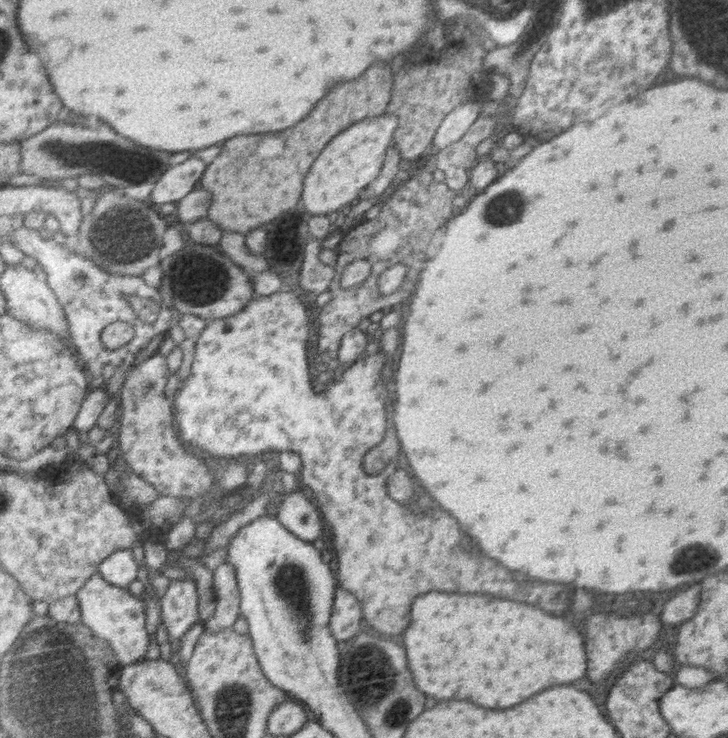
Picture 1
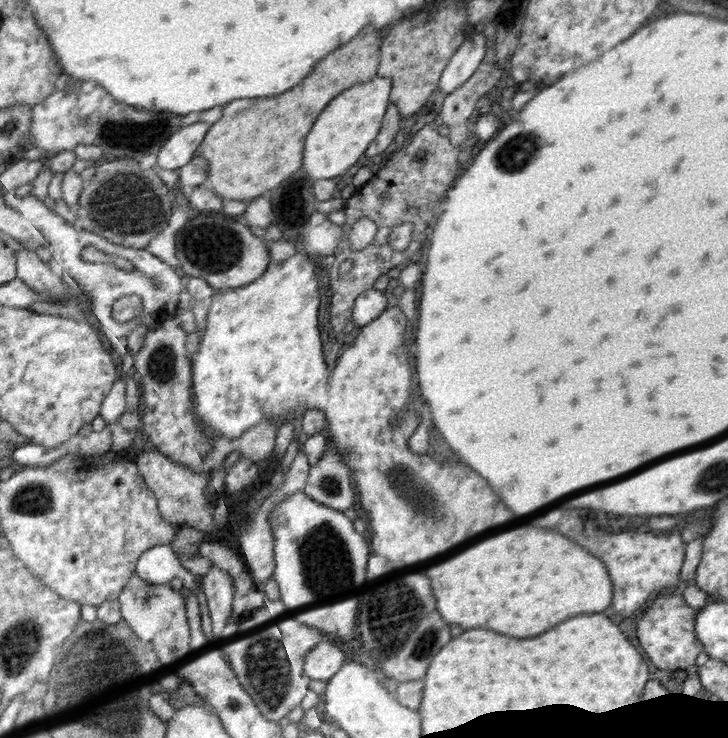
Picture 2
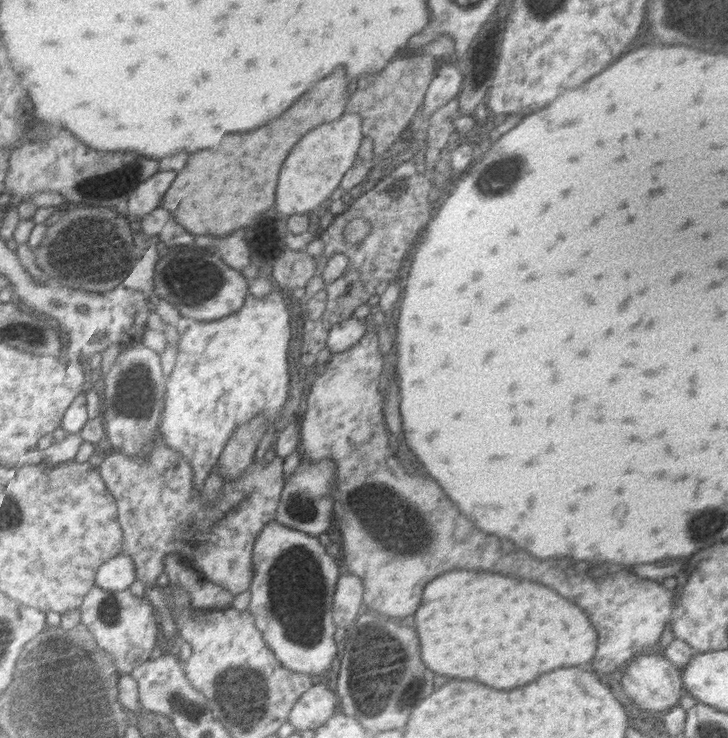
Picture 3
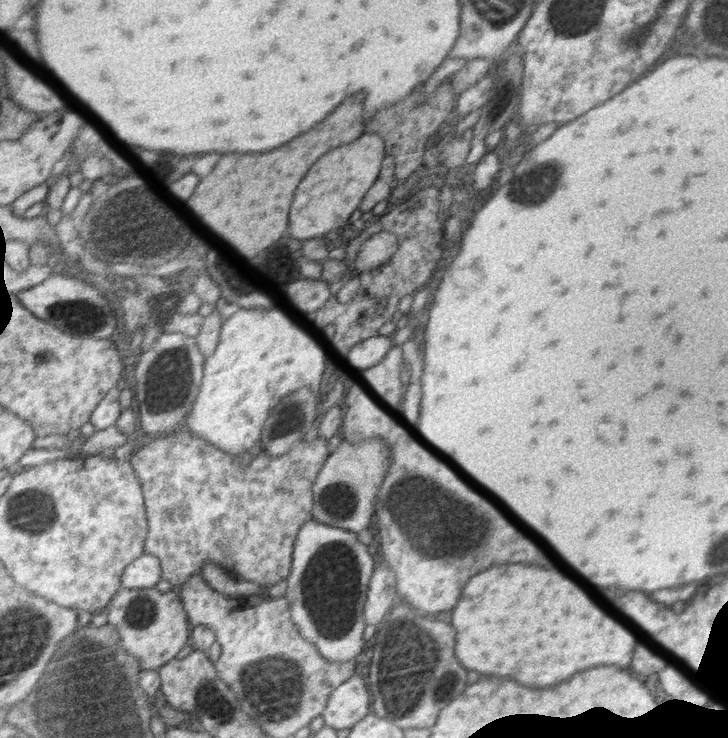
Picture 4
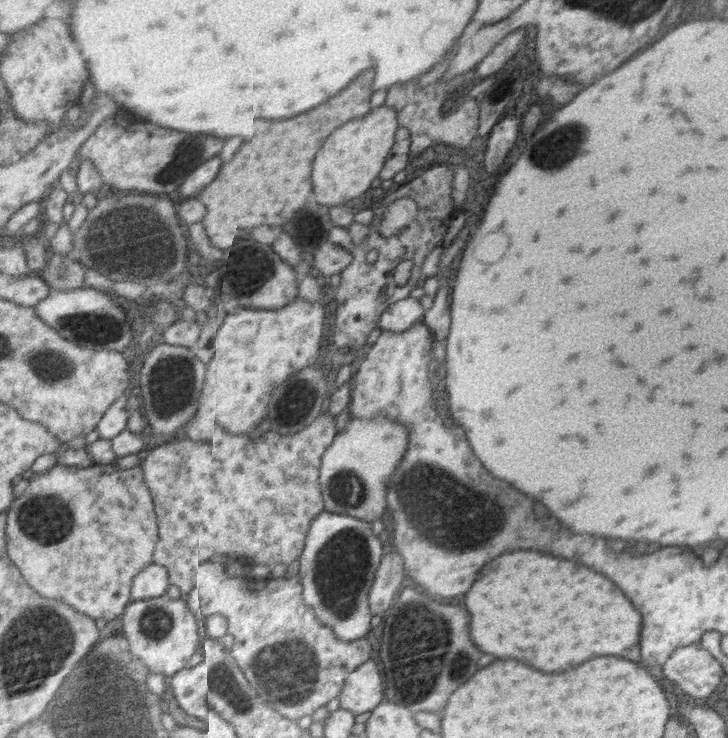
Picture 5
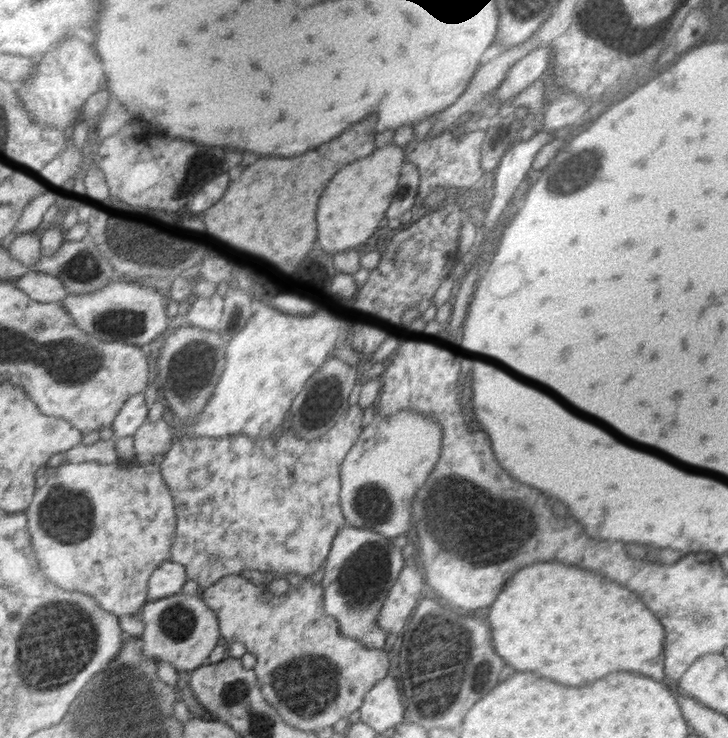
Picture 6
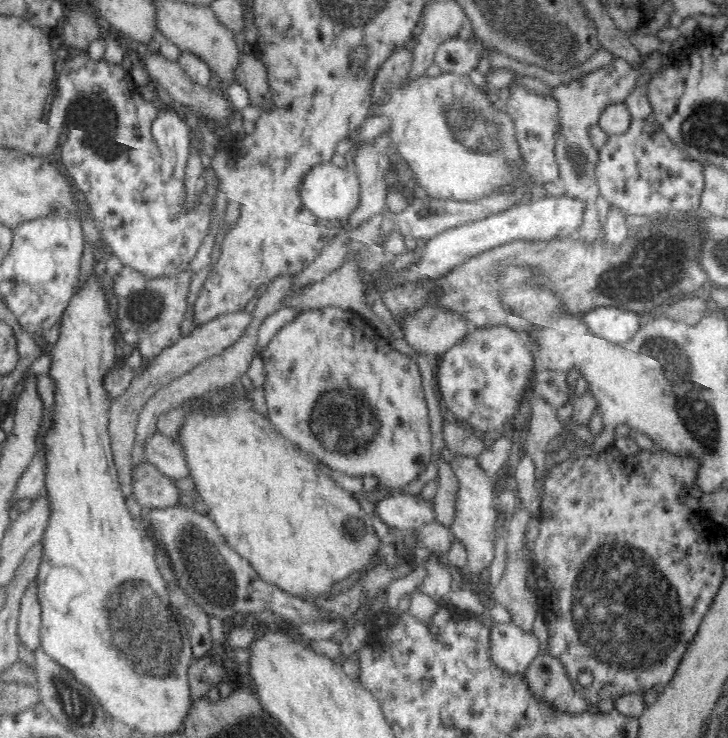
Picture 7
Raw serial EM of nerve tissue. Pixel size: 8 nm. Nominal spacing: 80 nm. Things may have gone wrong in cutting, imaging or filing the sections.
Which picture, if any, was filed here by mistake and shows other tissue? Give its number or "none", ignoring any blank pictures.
7

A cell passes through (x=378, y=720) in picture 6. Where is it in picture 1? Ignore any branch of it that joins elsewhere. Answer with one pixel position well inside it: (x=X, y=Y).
(x=288, y=718)

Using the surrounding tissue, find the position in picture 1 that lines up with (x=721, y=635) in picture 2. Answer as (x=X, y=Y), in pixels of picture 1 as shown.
(x=694, y=714)

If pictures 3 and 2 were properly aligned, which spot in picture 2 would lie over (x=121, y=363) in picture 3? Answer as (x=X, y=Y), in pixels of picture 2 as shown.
(x=149, y=333)

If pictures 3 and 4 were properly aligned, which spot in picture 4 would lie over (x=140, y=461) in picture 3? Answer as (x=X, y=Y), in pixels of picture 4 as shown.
(x=172, y=458)

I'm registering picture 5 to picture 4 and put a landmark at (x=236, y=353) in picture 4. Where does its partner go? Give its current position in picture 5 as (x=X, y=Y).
(x=237, y=346)

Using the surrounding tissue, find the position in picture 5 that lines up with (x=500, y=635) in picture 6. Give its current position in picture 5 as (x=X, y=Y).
(x=481, y=621)

